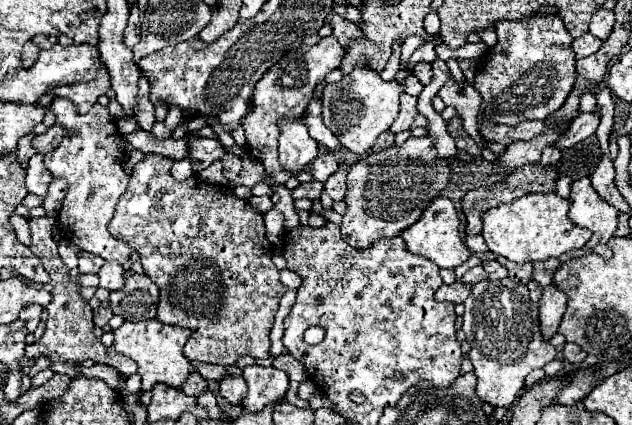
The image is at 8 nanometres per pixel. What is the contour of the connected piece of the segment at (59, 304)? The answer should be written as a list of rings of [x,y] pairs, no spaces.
[[[48,216],[28,222],[30,234],[32,234],[30,250],[40,258],[44,270],[50,274],[48,286],[50,286],[52,300],[44,308],[46,310],[46,322],[44,322],[46,334],[42,334],[42,338],[36,344],[26,346],[24,358],[20,360],[20,367],[23,368],[29,359],[36,359],[40,357],[40,354],[46,354],[54,362],[84,362],[86,358],[90,358],[94,362],[104,362],[104,364],[114,366],[124,376],[134,374],[136,372],[136,362],[134,360],[118,354],[114,348],[106,348],[100,342],[100,338],[94,336],[94,332],[92,332],[94,330],[92,308],[90,308],[90,304],[84,298],[78,296],[78,292],[76,292],[78,290],[78,282],[68,278],[68,268],[62,264],[62,260],[58,256],[58,244],[52,240],[52,234],[50,234],[52,224],[54,224],[54,220],[48,218]]]

